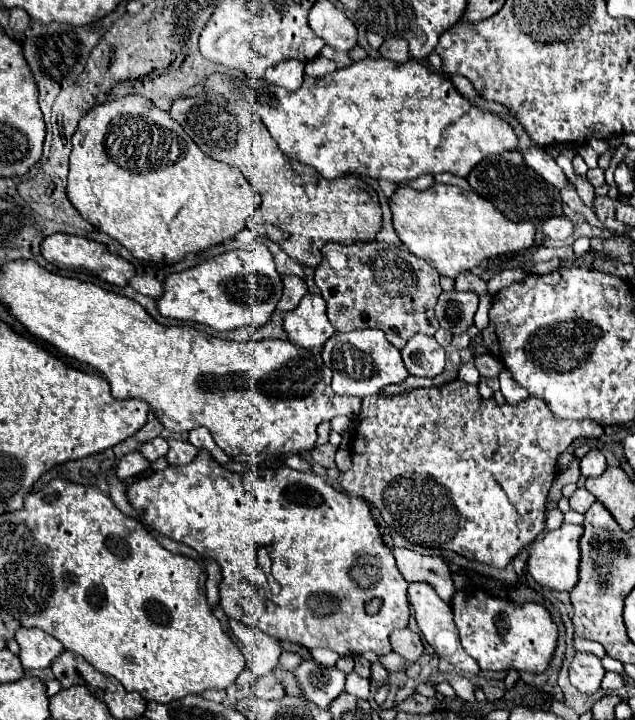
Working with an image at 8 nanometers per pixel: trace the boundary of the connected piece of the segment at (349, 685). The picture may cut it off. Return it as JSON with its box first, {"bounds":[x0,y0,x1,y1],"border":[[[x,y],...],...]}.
{"bounds":[345,673,369,699],"border":[[[349,673],[347,681],[345,681],[345,691],[359,699],[367,699],[369,697],[369,679],[359,677],[357,673]]]}

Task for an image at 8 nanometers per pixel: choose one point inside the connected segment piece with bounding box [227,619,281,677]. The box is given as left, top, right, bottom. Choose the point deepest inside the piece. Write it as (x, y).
(262, 653)

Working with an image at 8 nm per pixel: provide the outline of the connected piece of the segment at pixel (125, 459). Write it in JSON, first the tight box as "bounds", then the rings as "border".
{"bounds":[117,451,149,481],"border":[[[131,451],[127,455],[123,455],[119,461],[117,461],[117,477],[121,481],[127,481],[127,479],[133,479],[141,473],[145,473],[149,469],[149,461],[139,453],[139,451]]]}

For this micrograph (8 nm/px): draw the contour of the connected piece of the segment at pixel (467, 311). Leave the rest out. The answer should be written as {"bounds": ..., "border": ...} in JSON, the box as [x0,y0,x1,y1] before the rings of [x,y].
{"bounds":[435,291,479,335],"border":[[[471,291],[441,293],[435,307],[435,317],[443,329],[451,331],[451,335],[461,335],[473,325],[477,303],[479,303],[479,295]]]}

